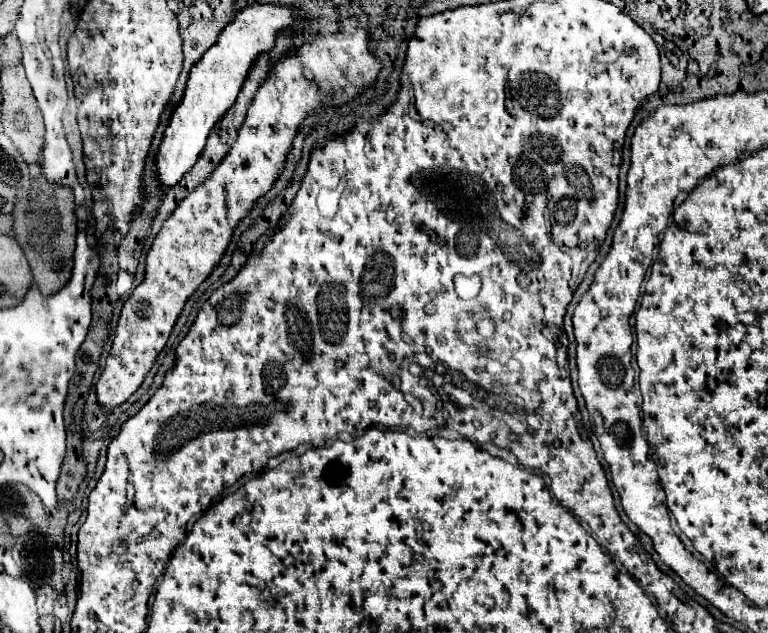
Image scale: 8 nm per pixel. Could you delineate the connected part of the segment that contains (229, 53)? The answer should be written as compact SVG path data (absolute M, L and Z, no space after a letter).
M280 5L246 7L244 11L236 13L236 19L224 27L218 41L192 67L184 99L172 113L172 121L164 133L164 141L156 157L158 179L164 189L176 185L184 177L184 173L190 171L190 167L196 163L200 151L206 145L210 129L220 121L224 111L228 111L228 107L232 107L232 103L236 101L240 85L244 83L244 75L248 75L248 67L252 67L252 59L256 59L260 51L270 51L274 47L276 35L284 27L292 25L294 13L298 11Z

